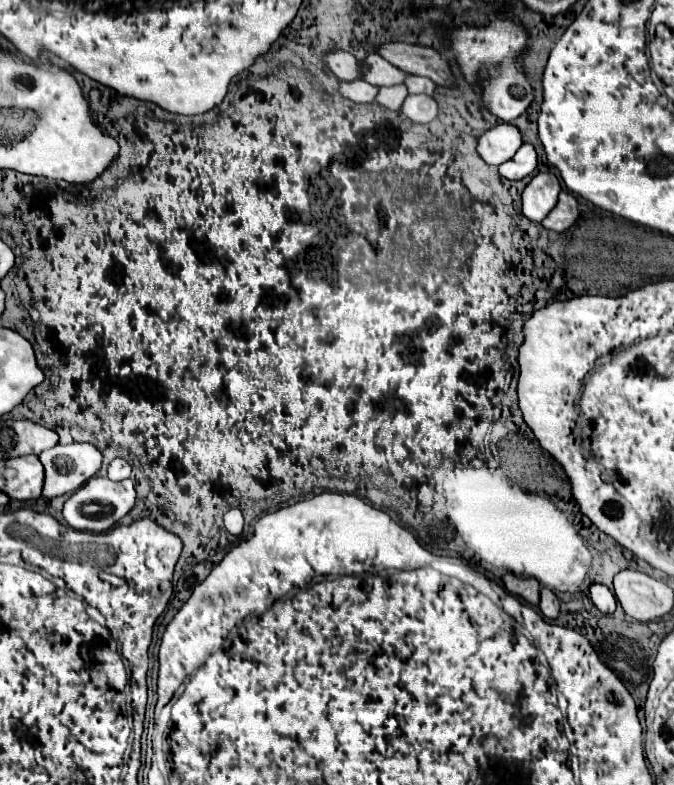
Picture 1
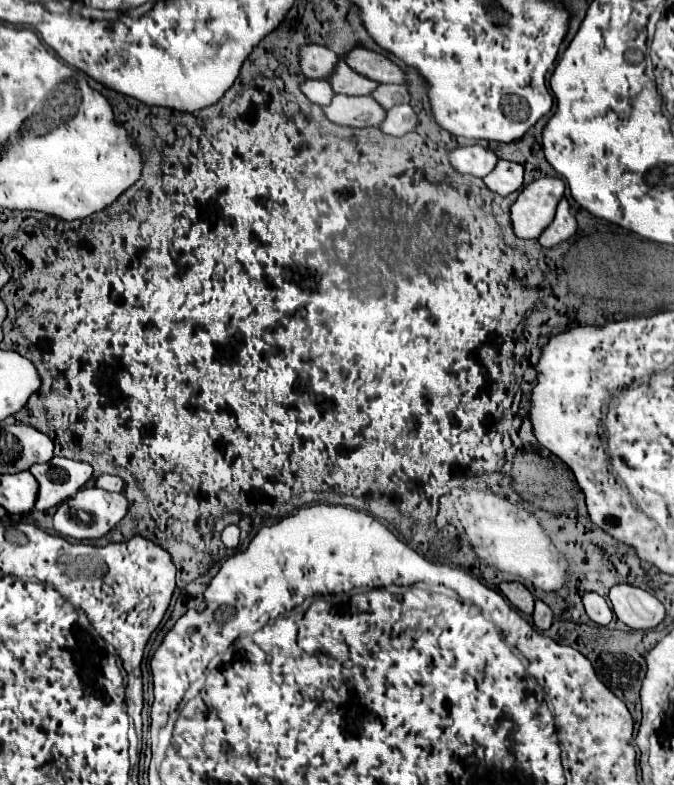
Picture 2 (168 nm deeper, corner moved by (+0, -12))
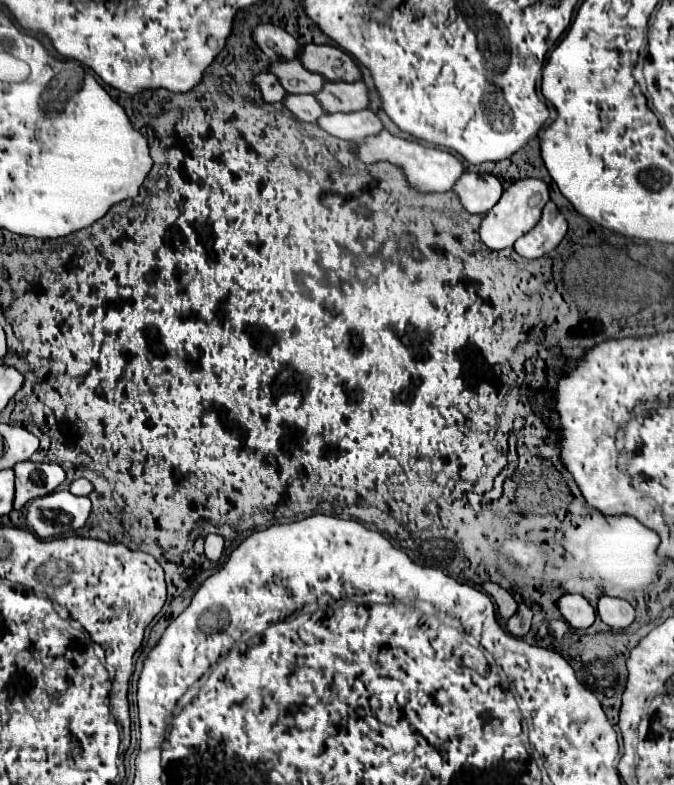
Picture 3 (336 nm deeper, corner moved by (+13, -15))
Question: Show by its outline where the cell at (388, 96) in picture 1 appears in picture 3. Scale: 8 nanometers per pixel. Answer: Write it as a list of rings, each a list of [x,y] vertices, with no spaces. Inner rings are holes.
[[[288,95],[288,99],[284,99],[284,105],[300,121],[306,121],[306,123],[316,123],[316,119],[320,115],[324,115],[324,111],[318,107],[318,101],[314,99],[314,95]]]

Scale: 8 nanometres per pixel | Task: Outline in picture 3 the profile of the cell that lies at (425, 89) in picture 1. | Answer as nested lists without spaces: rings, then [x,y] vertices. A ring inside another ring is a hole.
[[[326,83],[316,99],[328,113],[346,113],[346,111],[360,111],[370,105],[370,91],[366,83]]]

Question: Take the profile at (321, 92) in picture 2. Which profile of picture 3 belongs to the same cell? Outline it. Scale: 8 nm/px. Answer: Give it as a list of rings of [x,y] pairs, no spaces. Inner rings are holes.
[[[260,73],[254,77],[254,81],[262,91],[262,99],[268,103],[284,101],[288,95],[288,91],[282,91],[282,83],[278,83],[278,79],[274,79],[274,75],[270,73]]]

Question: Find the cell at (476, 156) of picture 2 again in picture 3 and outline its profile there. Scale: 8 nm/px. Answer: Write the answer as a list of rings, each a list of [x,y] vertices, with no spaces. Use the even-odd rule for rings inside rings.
[[[382,131],[376,137],[366,137],[358,143],[356,147],[358,157],[364,163],[374,163],[374,161],[390,161],[394,165],[404,167],[404,173],[408,177],[408,181],[418,187],[420,191],[448,191],[454,187],[456,179],[462,177],[464,173],[464,165],[460,163],[458,157],[454,157],[452,153],[444,151],[444,149],[436,149],[436,147],[422,147],[420,143],[414,141],[406,141],[406,139],[398,139],[394,135],[390,135],[388,131]]]

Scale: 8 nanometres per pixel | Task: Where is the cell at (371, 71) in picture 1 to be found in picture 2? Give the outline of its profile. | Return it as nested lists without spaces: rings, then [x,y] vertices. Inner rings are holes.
[[[339,60],[333,68],[333,72],[327,76],[327,82],[331,84],[333,92],[339,94],[349,94],[349,96],[367,96],[367,92],[371,92],[371,88],[375,88],[377,82],[371,82],[363,76],[359,76],[357,72],[351,72],[351,68],[347,68],[347,64],[343,64],[343,60]]]

